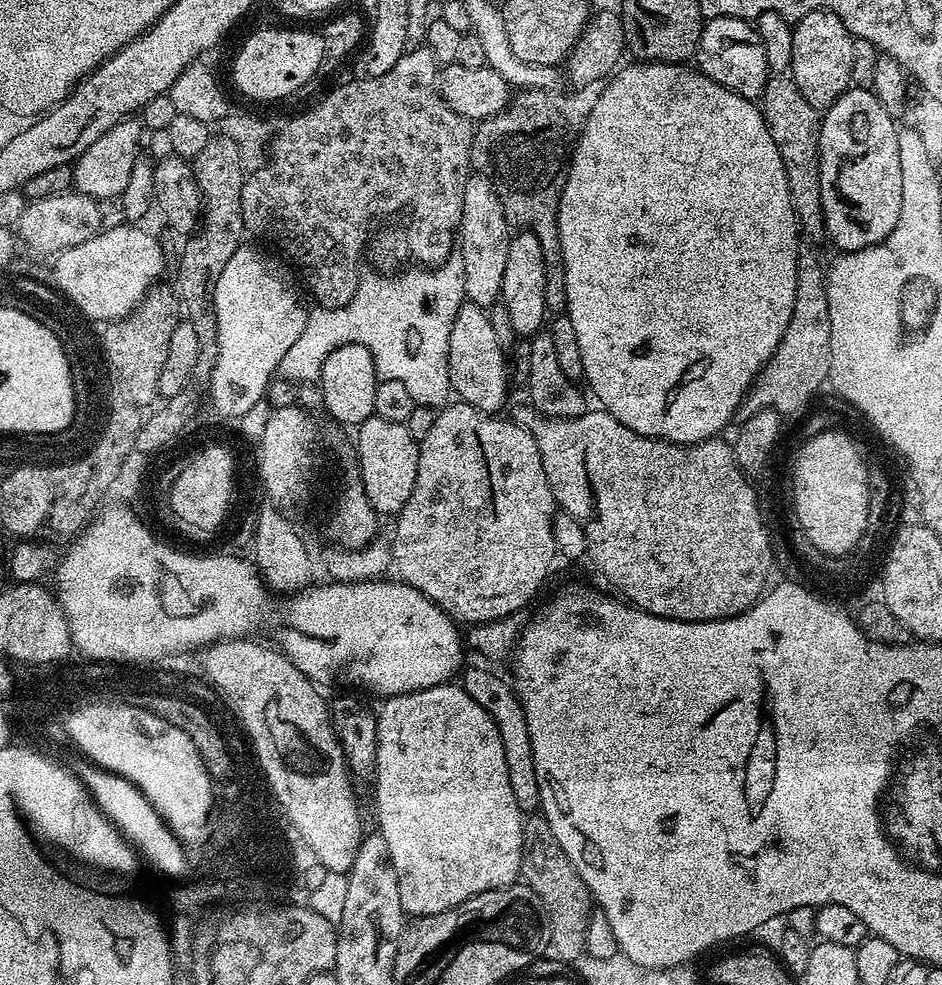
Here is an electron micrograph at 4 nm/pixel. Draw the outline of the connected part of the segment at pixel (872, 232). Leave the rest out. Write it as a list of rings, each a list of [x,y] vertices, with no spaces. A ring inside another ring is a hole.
[[[849,87],[823,113],[820,122],[820,185],[822,186],[822,206],[832,208],[852,208],[856,220],[848,220],[844,228],[829,227],[827,239],[840,247],[841,253],[857,252],[875,244],[881,244],[900,221],[902,214],[902,158],[898,146],[898,124],[878,102],[875,92],[867,87]]]

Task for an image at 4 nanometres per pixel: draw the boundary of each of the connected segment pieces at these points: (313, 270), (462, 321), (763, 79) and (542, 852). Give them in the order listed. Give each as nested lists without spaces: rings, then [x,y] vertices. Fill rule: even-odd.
[[[427,46],[405,52],[386,74],[365,75],[363,79],[338,85],[309,112],[286,121],[280,132],[278,128],[264,163],[247,173],[242,186],[245,229],[265,240],[260,241],[265,245],[273,244],[300,271],[309,294],[322,308],[340,308],[356,293],[362,275],[360,255],[368,244],[368,231],[383,216],[392,216],[395,212],[404,215],[397,228],[382,233],[376,240],[376,260],[381,269],[392,270],[409,262],[435,266],[453,255],[454,237],[462,218],[463,194],[473,171],[473,121],[450,110],[440,96],[438,65]]]
[[[461,304],[450,330],[450,350],[448,351],[448,377],[452,383],[451,391],[456,392],[461,401],[474,406],[480,412],[499,413],[499,408],[508,400],[508,364],[504,361],[504,348],[500,345],[500,336],[492,325],[489,313],[476,304]]]
[[[719,16],[708,20],[703,25],[694,64],[699,71],[714,82],[726,86],[732,92],[737,92],[742,98],[753,102],[763,97],[770,75],[766,62],[766,50],[762,46],[755,27],[749,21],[729,16]]]
[[[532,814],[524,820],[524,853],[520,859],[520,876],[523,883],[532,888],[534,894],[538,894],[544,913],[548,916],[548,941],[555,947],[555,954],[562,957],[561,965],[568,966],[575,956],[585,953],[584,939],[588,920],[594,911],[594,901],[586,882],[582,882],[574,862],[570,862],[562,846],[558,846],[558,838],[554,838],[554,830],[550,830],[542,814]]]

